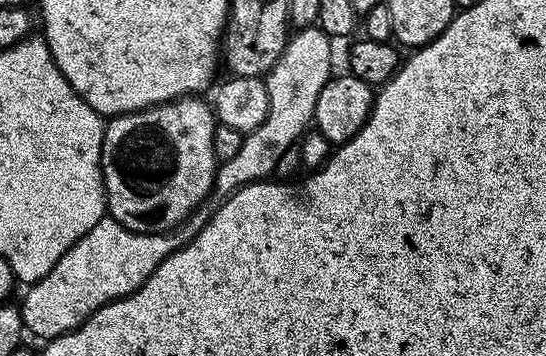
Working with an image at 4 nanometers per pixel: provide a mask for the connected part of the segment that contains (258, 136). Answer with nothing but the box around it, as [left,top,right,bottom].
[19,26,334,340]

